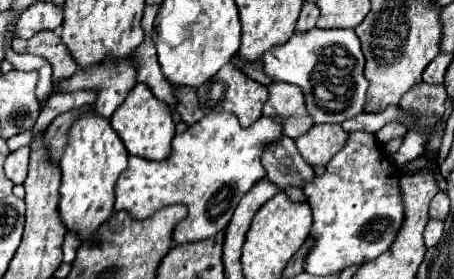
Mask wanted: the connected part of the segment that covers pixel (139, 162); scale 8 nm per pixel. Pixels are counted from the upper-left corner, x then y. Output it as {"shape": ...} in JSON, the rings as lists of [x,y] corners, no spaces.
{"shape":[[[212,111],[172,139],[170,159],[148,161],[142,157],[128,157],[128,169],[116,183],[114,209],[126,211],[132,219],[142,221],[162,207],[182,203],[188,207],[188,215],[174,227],[172,245],[212,239],[226,229],[240,199],[266,175],[260,165],[260,155],[268,143],[280,137],[282,127],[274,119],[260,117],[254,125],[244,129],[234,115]]]}

